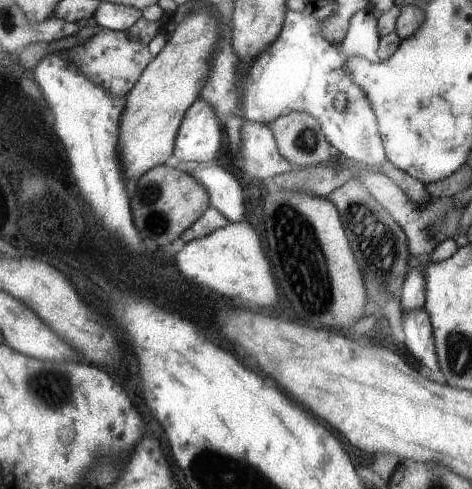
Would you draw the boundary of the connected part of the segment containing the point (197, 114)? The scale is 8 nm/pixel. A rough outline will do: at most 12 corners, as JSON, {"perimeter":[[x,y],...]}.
{"perimeter":[[198,99],[186,112],[172,163],[205,163],[218,156],[222,124]]}

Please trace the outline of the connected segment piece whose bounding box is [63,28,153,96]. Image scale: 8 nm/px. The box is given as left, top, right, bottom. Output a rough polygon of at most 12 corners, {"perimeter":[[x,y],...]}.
{"perimeter":[[99,28],[63,50],[113,95],[131,91],[153,60],[128,31]]}

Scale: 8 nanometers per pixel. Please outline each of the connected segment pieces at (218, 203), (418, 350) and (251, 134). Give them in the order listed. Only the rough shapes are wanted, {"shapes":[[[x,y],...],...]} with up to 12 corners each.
{"shapes":[[[222,166],[187,173],[229,221],[244,220],[244,192]],[[424,306],[403,312],[404,343],[419,366],[440,370]],[[245,121],[233,164],[258,181],[298,170],[268,125]]]}

